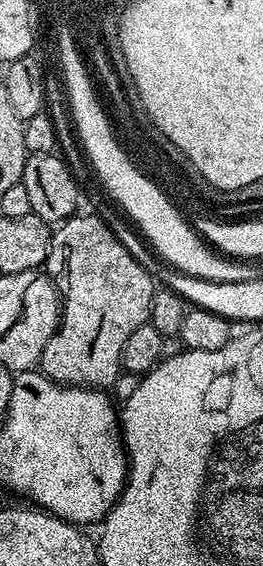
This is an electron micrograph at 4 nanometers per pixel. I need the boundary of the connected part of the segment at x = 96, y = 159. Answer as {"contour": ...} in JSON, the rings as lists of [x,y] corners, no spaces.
{"contour":[[[77,82],[68,88],[66,92],[66,104],[75,111],[77,125],[73,128],[76,140],[79,141],[87,153],[87,159],[91,163],[90,168],[105,187],[110,200],[124,213],[125,217],[143,233],[152,247],[169,263],[172,268],[186,273],[204,282],[224,285],[235,279],[235,272],[220,258],[214,258],[205,247],[205,240],[200,239],[191,229],[187,229],[177,219],[174,211],[170,210],[169,203],[161,198],[161,192],[148,180],[143,179],[137,171],[133,170],[130,163],[126,162],[125,155],[113,147],[113,139],[109,139],[109,131],[105,131],[105,119],[101,119],[101,111],[93,107],[92,96],[89,90],[94,82]]]}

